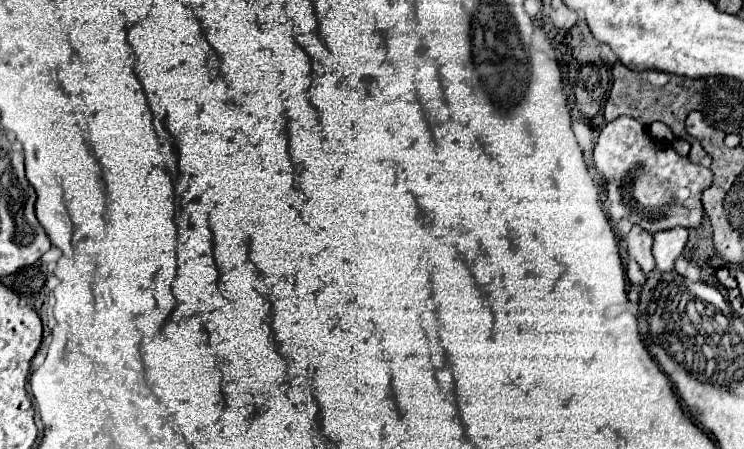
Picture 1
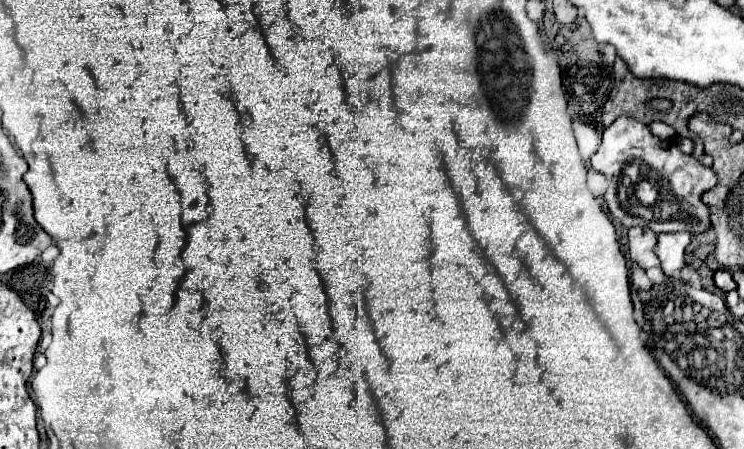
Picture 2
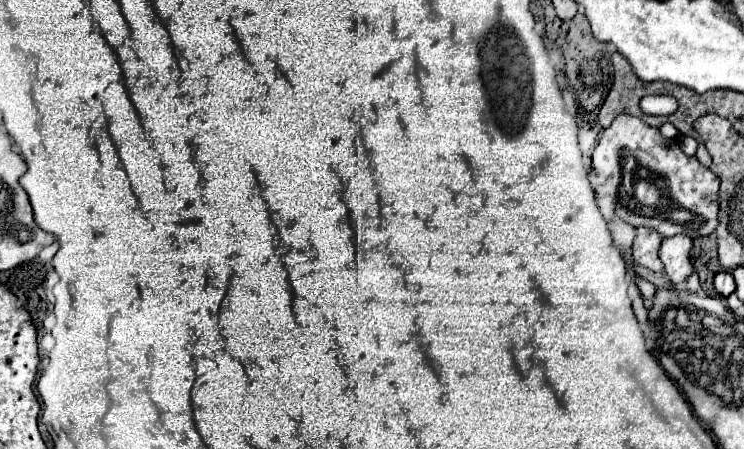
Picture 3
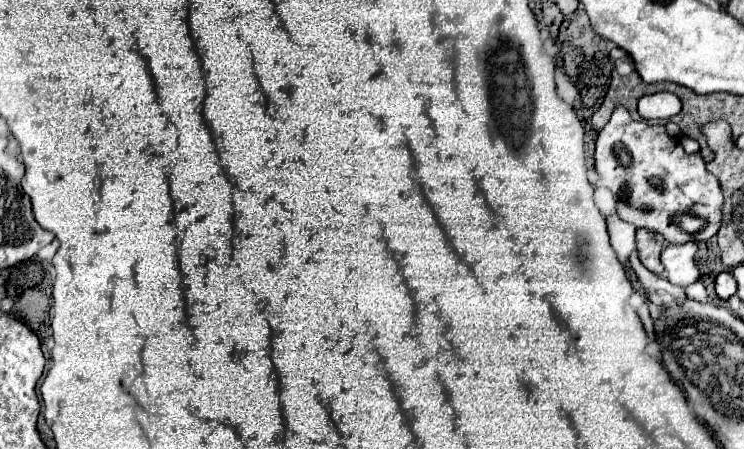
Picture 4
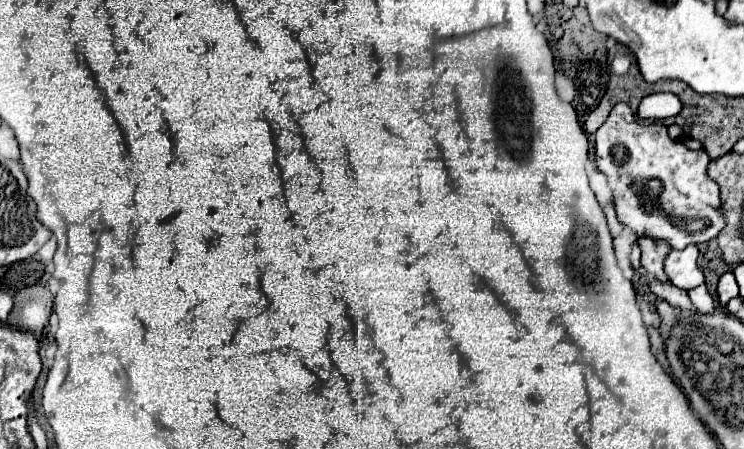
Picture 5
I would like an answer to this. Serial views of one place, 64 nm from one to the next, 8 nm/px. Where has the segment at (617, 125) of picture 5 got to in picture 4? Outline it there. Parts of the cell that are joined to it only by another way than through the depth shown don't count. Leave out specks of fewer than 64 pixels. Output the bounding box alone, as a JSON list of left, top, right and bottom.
[596,108,722,242]

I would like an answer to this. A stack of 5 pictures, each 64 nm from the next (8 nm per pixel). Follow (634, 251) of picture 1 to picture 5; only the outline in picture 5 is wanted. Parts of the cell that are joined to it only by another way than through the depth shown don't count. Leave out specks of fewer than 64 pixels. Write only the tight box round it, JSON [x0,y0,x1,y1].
[638,236,670,282]

